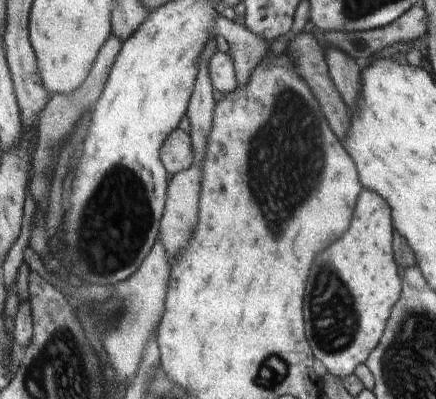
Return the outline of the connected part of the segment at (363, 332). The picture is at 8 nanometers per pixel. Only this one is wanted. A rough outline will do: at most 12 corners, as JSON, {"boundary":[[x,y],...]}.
{"boundary":[[364,189],[317,257],[307,339],[356,374],[399,298],[390,204]]}

